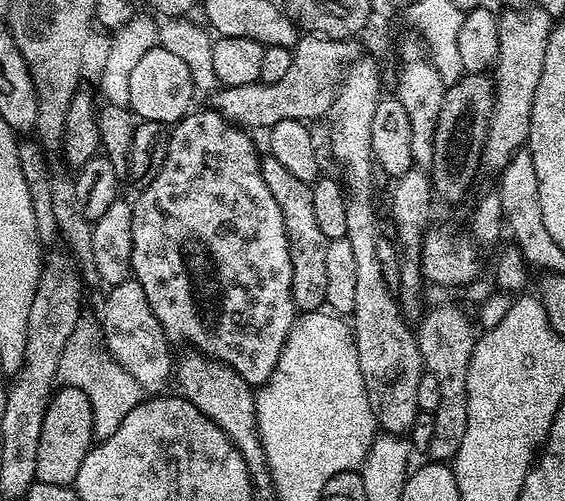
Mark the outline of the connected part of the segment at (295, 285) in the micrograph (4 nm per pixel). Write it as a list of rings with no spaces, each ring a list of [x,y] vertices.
[[[265,155],[260,162],[262,178],[266,178],[266,186],[270,186],[270,194],[274,194],[274,202],[278,202],[278,210],[282,210],[282,222],[286,226],[288,245],[290,246],[290,262],[292,263],[292,297],[301,313],[318,312],[326,305],[326,234],[314,219],[314,198],[312,185],[294,178],[282,167],[278,158]]]

